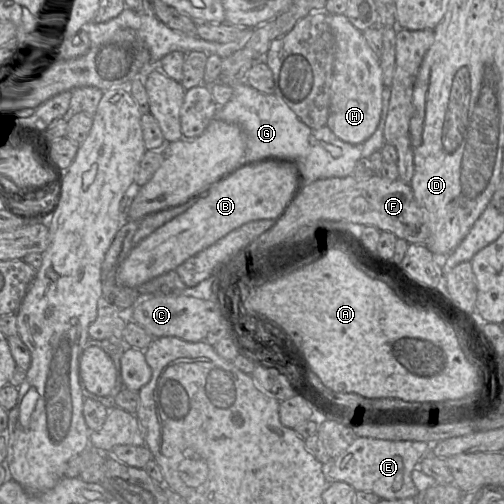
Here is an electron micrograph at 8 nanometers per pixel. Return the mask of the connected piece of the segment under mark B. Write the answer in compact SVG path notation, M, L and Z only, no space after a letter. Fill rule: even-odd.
M266 163L237 171L224 181L204 190L196 198L194 205L134 246L118 268L118 281L136 288L175 270L190 257L248 222L278 219L294 186L295 172L288 165Z

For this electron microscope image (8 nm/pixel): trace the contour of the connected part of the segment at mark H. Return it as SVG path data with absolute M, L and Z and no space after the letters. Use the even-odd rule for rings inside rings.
M327 14L327 23L335 39L335 58L326 127L328 127L341 141L350 144L360 144L374 134L382 114L382 93L384 84L380 60L367 44L363 32L355 28L344 14Z

